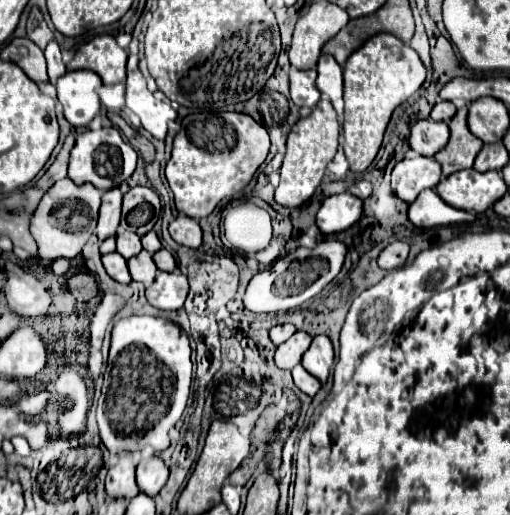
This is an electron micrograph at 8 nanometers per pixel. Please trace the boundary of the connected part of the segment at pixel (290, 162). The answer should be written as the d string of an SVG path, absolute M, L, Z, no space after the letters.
M321 99L309 117L299 119L293 125L287 137L287 153L281 165L281 183L275 189L275 201L279 205L299 207L315 193L315 189L321 185L329 161L337 153L337 139L339 139L337 113L327 99Z

